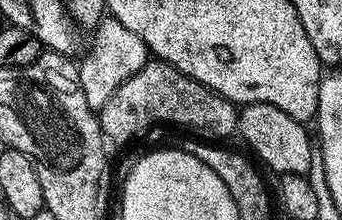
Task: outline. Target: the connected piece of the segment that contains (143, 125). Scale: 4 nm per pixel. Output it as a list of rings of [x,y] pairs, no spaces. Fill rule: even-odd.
[[[150,61],[142,69],[138,69],[138,73],[134,73],[134,77],[130,77],[129,79],[127,79],[127,81],[124,82],[121,85],[121,87],[117,89],[115,93],[112,94],[110,99],[106,101],[104,107],[99,108],[98,118],[100,120],[100,129],[105,140],[112,142],[113,139],[113,141],[116,143],[125,142],[124,144],[127,144],[129,141],[132,141],[132,140],[127,141],[127,139],[132,139],[135,137],[135,135],[142,134],[143,131],[147,129],[147,127],[152,127],[155,125],[155,123],[177,123],[177,125],[180,127],[193,127],[193,129],[196,131],[209,131],[210,134],[217,135],[217,137],[216,136],[212,137],[215,137],[217,140],[220,141],[227,140],[224,139],[227,137],[227,135],[235,136],[237,134],[240,125],[240,116],[238,114],[237,104],[230,102],[226,97],[222,97],[220,94],[218,94],[217,91],[211,91],[209,87],[204,87],[198,81],[194,81],[186,73],[182,73],[181,71],[179,71],[177,67],[171,67],[168,63],[165,63],[163,61]]]

